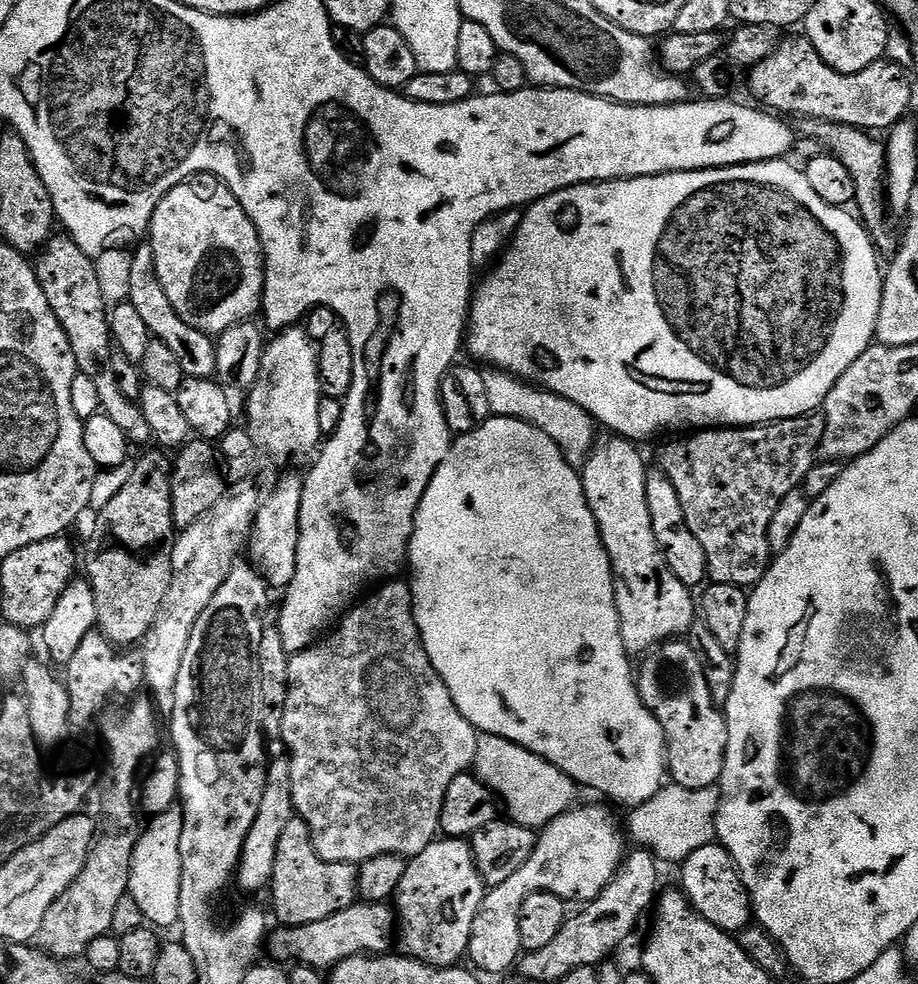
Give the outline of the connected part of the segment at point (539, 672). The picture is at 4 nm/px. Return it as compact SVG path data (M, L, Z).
M492 416L485 424L479 424L472 432L457 435L453 439L452 449L448 451L446 458L438 466L438 470L434 474L434 478L430 482L430 486L426 490L426 494L416 511L416 521L414 522L414 530L412 531L412 540L408 544L406 564L409 569L412 567L412 580L410 579L412 605L414 606L416 625L422 638L422 646L426 650L426 654L430 658L434 670L446 686L446 690L450 694L454 706L462 714L462 718L472 724L477 733L486 736L497 736L498 738L504 738L517 744L519 748L524 748L527 752L540 756L547 764L553 764L557 770L564 772L565 775L575 781L581 789L593 788L594 791L601 792L606 799L613 800L616 804L625 804L628 810L639 807L640 804L644 804L648 799L654 798L660 792L662 789L660 778L664 776L664 753L666 750L664 747L664 732L660 728L660 723L652 717L651 710L642 702L640 692L636 688L634 664L632 668L631 662L628 661L631 660L630 654L624 649L622 634L620 633L620 619L618 618L618 610L616 609L616 582L612 579L612 563L604 549L598 522L586 502L584 481L581 473L577 469L572 468L570 462L566 462L562 450L558 450L558 446L554 446L554 442L550 442L550 438L546 438L546 434L542 434L542 430L538 430L534 426L530 426L526 422L515 420L514 418Z

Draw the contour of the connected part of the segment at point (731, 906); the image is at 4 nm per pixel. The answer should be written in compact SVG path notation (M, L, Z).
M713 842L701 849L695 850L679 865L680 884L685 898L706 922L718 926L723 932L739 934L753 923L752 899L736 868L734 858L719 842Z

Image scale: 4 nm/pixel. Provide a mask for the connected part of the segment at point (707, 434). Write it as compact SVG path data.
M809 414L807 416L786 418L785 420L775 420L773 424L753 424L743 428L706 428L693 431L683 438L669 439L672 441L660 452L660 464L658 464L658 468L659 471L666 474L666 478L670 478L670 483L674 485L674 490L678 490L678 502L682 502L682 514L684 515L686 526L690 530L690 534L694 534L694 538L698 538L702 550L706 550L708 580L711 583L729 584L730 586L738 586L739 588L748 590L767 574L768 566L774 559L774 553L770 546L770 538L768 537L770 534L770 521L774 519L774 513L778 511L778 505L782 503L782 498L786 498L786 494L790 494L790 490L801 487L806 474L810 474L810 470L818 462L820 443L824 437L825 430L826 422L823 415Z

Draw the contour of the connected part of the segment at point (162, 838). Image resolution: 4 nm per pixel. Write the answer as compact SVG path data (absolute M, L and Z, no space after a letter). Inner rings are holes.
M160 814L144 833L139 833L136 841L136 852L132 855L132 877L128 883L128 891L138 902L145 921L157 929L175 929L180 923L180 820L168 814Z

